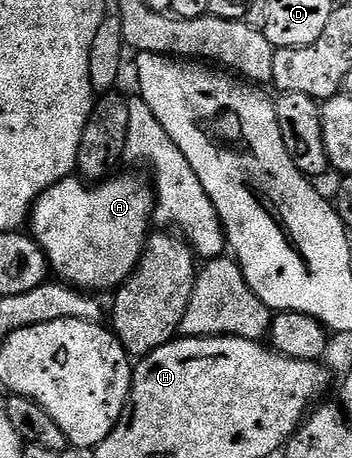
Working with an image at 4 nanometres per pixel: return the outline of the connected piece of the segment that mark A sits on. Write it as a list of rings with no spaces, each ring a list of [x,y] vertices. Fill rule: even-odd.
[[[117,173],[115,176],[105,181],[95,184],[89,184],[85,179],[79,176],[66,177],[58,184],[54,184],[46,192],[40,194],[39,198],[36,199],[35,206],[32,208],[30,215],[30,233],[44,250],[44,254],[48,258],[51,273],[55,275],[59,281],[66,282],[69,286],[74,286],[78,290],[85,292],[101,292],[100,290],[109,290],[109,292],[115,291],[135,274],[136,268],[140,264],[140,258],[144,254],[144,247],[150,237],[148,222],[150,226],[154,218],[154,190],[147,177],[144,179],[139,178],[136,174],[119,174],[120,173]]]

